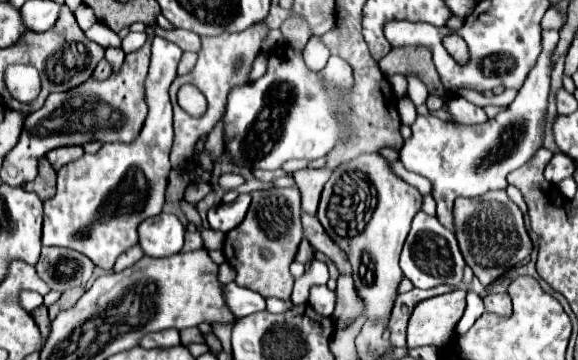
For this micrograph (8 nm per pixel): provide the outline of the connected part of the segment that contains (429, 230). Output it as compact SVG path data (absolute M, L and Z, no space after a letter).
M419 212L405 240L399 264L401 264L403 274L413 282L415 288L433 288L437 284L457 286L463 280L465 260L459 252L455 234L449 232L435 216L427 216L425 212Z

